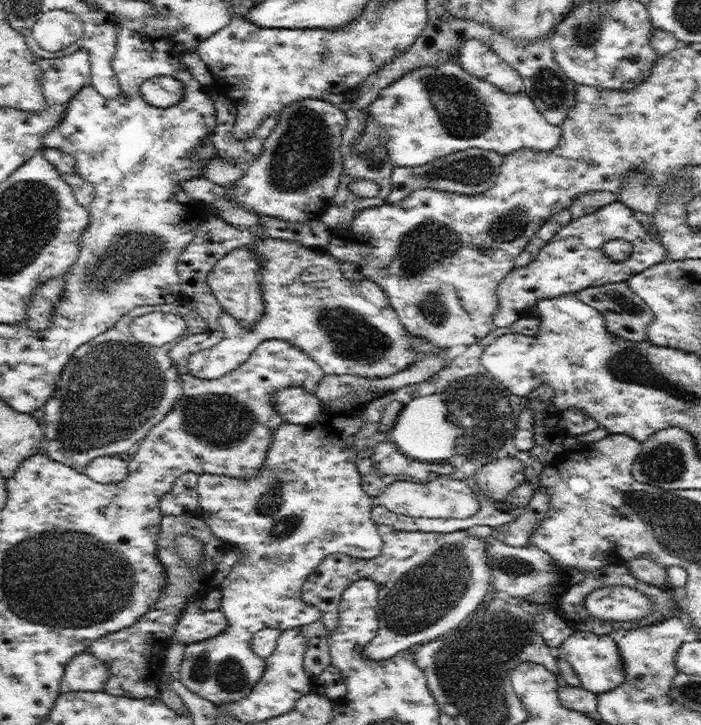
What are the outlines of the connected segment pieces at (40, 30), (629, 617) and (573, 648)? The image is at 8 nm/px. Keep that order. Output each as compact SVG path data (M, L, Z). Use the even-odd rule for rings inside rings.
M65 10L43 12L31 28L31 34L39 48L47 52L63 50L83 36L83 22L77 14Z
M605 586L593 590L583 608L589 616L607 622L637 622L653 612L653 604L637 590L623 586Z
M573 632L559 646L559 650L553 652L553 654L565 658L565 662L569 662L571 668L575 670L575 674L577 674L577 678L581 682L581 688L585 688L585 690L589 690L593 694L601 694L601 692L619 688L623 684L623 678L625 678L623 662L619 660L615 640L609 634L599 636L599 634L593 634L593 632Z

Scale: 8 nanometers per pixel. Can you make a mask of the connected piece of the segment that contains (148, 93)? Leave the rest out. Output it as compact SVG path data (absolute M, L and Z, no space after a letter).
M151 78L141 84L141 98L155 108L171 108L181 102L183 82L175 78Z

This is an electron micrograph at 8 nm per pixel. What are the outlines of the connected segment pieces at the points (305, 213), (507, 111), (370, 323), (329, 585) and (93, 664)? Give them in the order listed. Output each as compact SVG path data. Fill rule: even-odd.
M303 98L293 102L291 106L285 106L277 116L277 126L271 130L263 144L261 156L243 168L241 180L237 180L235 186L223 186L227 192L227 198L231 202L237 202L249 212L267 214L271 218L283 220L283 222L309 222L317 220L323 210L329 206L333 196L337 194L341 170L343 170L343 158L339 154L339 144L343 138L343 130L347 126L345 110L341 106L329 104L329 100L317 100L317 98Z
M453 52L453 58L449 58L439 66L417 68L411 74L399 78L395 84L389 84L379 92L379 98L375 98L369 104L367 112L369 112L369 122L355 150L365 154L369 148L375 148L379 144L387 152L389 164L395 168L425 166L433 160L469 148L491 150L499 156L509 156L517 150L549 152L557 146L561 138L561 126L547 124L543 116L535 110L535 106L529 100L525 100L521 94L505 94L499 88L495 88L491 82L467 74L467 70L459 66L457 52Z
M269 238L269 240L259 240L259 242L255 242L255 244L253 244L253 252L257 252L257 254L259 254L259 260L261 260L261 270L259 270L259 272L261 272L261 300L263 300L265 310L263 310L259 322L255 322L255 326L249 328L249 330L245 330L237 318L233 318L231 314L227 314L227 312L221 310L219 324L221 324L221 330L223 330L223 338L221 338L219 344L215 344L215 346L205 346L203 350L199 350L199 352L195 352L195 354L189 356L189 362L187 362L189 368L187 368L187 370L189 370L189 374L193 374L193 378L199 378L199 380L217 380L217 378L223 378L223 376L227 376L227 374L237 374L237 372L239 372L239 366L241 366L241 364L249 358L249 354L253 354L253 350L255 350L261 342L265 342L265 340L283 340L283 342L291 342L293 346L297 346L299 350L303 350L303 354L311 356L311 358L319 364L319 368L325 372L325 376L357 374L357 376L361 376L361 378L387 378L387 376L391 376L391 374L403 372L407 366L411 366L411 364L415 364L415 362L419 362L419 360L423 360L425 356L433 356L433 354L439 354L439 352L447 352L447 350L441 350L441 348L433 346L431 342L423 342L423 338L411 338L411 336L407 334L407 328L399 322L399 316L397 316L395 310L391 308L387 294L377 286L377 282L373 282L373 280L369 280L369 278L361 278L361 276L357 278L357 282L347 280L347 278L343 276L343 272L341 272L341 266L339 266L341 260L337 260L335 256L331 256L329 252L325 252L323 248L307 248L307 246L301 246L301 244L297 244L297 242L285 242L285 240L273 240L273 238Z
M377 524L377 532L383 538L383 550L377 558L361 560L345 554L325 556L301 586L301 600L321 612L321 622L331 634L337 628L337 610L343 590L357 580L375 582L379 596L379 626L375 638L361 648L361 656L375 662L391 660L419 644L429 644L455 628L465 616L473 614L477 606L483 604L491 584L485 540L471 536L467 530L449 534L397 532L393 526Z
M81 652L69 660L65 666L65 676L61 680L63 694L75 692L101 692L107 682L107 666L99 662L89 652Z

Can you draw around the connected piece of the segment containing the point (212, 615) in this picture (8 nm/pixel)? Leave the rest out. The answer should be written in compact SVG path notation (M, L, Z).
M201 598L189 600L175 624L173 638L183 646L197 644L207 638L217 638L217 634L225 632L225 616L219 610L201 610L199 600Z

